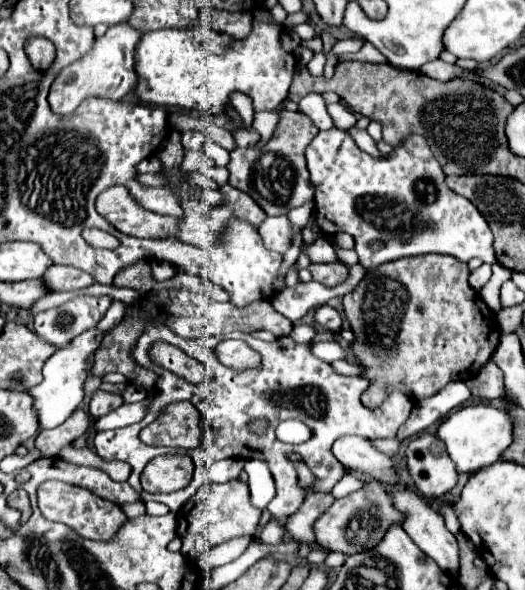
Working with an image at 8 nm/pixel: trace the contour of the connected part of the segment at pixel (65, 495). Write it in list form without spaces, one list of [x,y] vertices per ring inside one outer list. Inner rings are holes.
[[[46,481],[38,487],[38,509],[40,513],[50,521],[60,521],[72,527],[78,535],[94,541],[106,541],[114,537],[120,525],[126,523],[126,515],[120,507],[114,503],[108,503],[96,495],[92,495],[88,489],[76,487],[76,485],[64,484],[60,481]],[[110,507],[110,509],[106,509]]]

